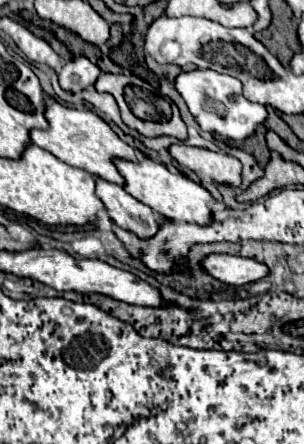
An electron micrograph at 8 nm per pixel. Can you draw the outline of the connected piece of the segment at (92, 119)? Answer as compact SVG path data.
M52 98L46 100L46 108L44 108L44 116L48 120L48 128L46 130L32 130L30 132L30 140L48 150L50 154L54 154L58 160L82 168L86 172L90 172L92 176L100 176L108 182L116 182L116 184L124 184L124 178L120 176L120 172L114 166L114 158L126 158L126 160L136 160L134 148L130 148L126 142L122 142L116 132L100 118L96 116L92 110L78 110L72 106L64 106Z

